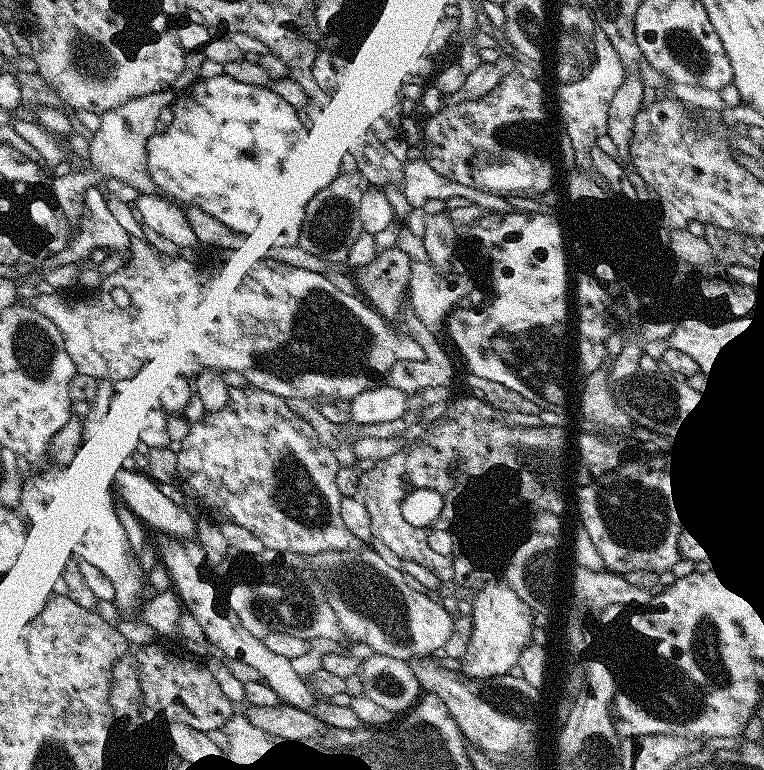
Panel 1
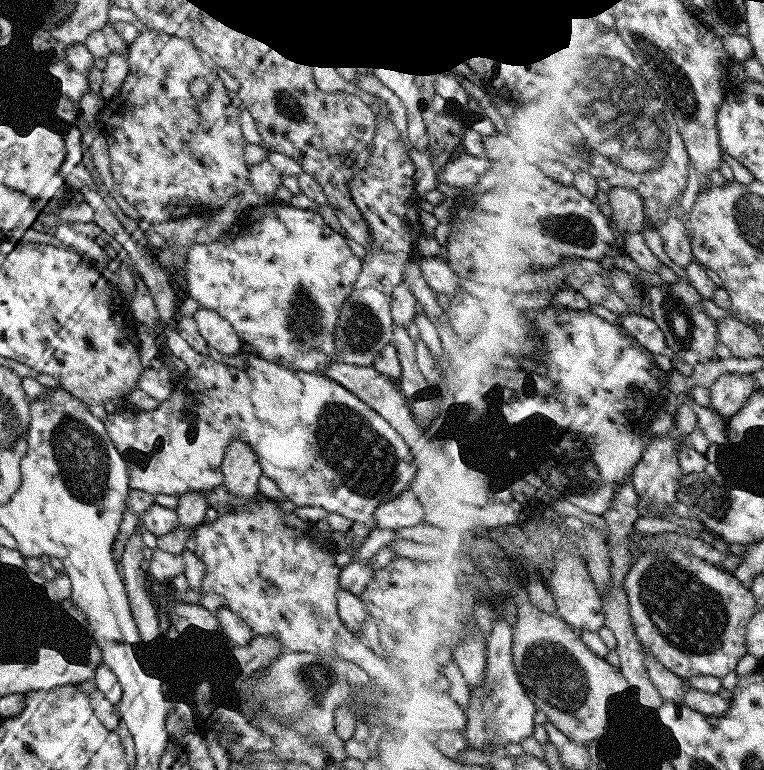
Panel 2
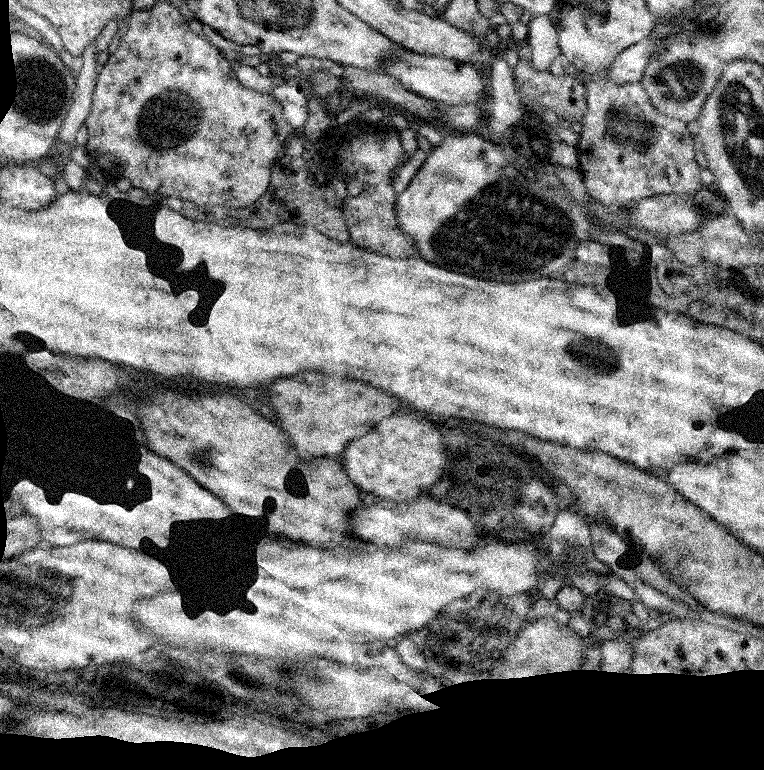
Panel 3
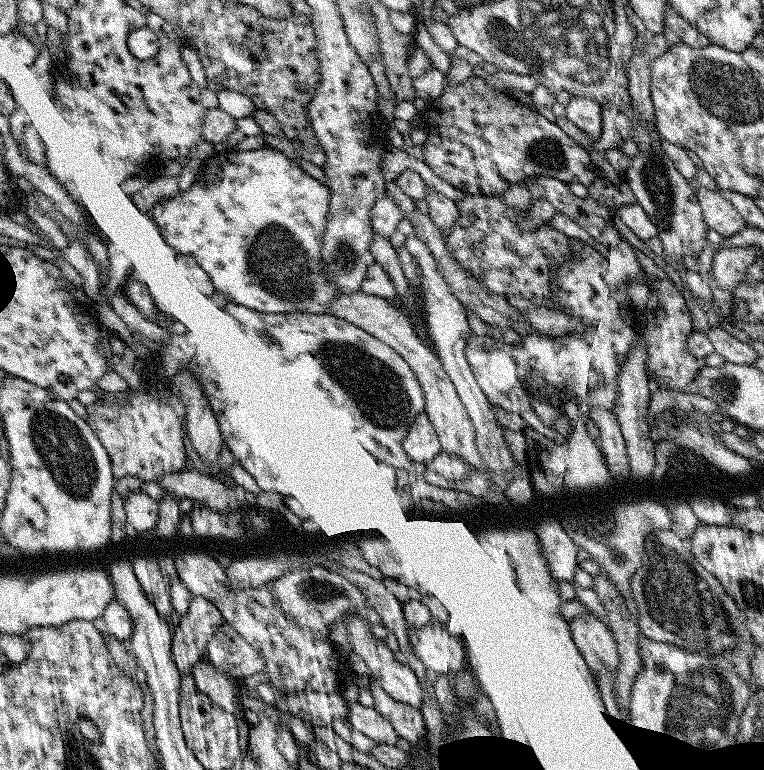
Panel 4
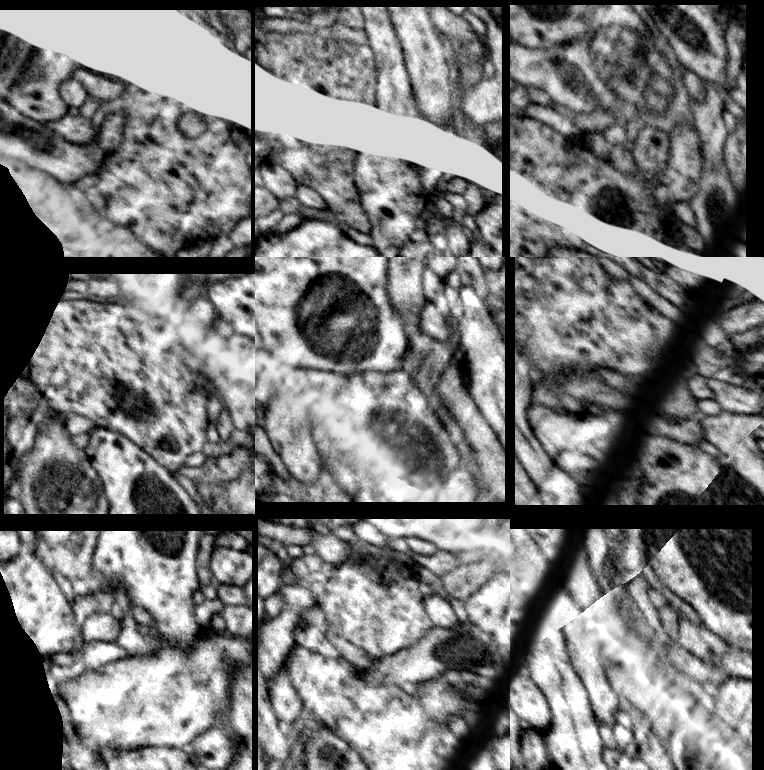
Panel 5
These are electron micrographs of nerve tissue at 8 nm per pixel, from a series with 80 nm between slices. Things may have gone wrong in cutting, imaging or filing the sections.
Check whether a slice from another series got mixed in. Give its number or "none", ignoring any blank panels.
3

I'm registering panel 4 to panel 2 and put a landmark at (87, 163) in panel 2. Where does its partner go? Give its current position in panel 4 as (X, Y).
(22, 151)

